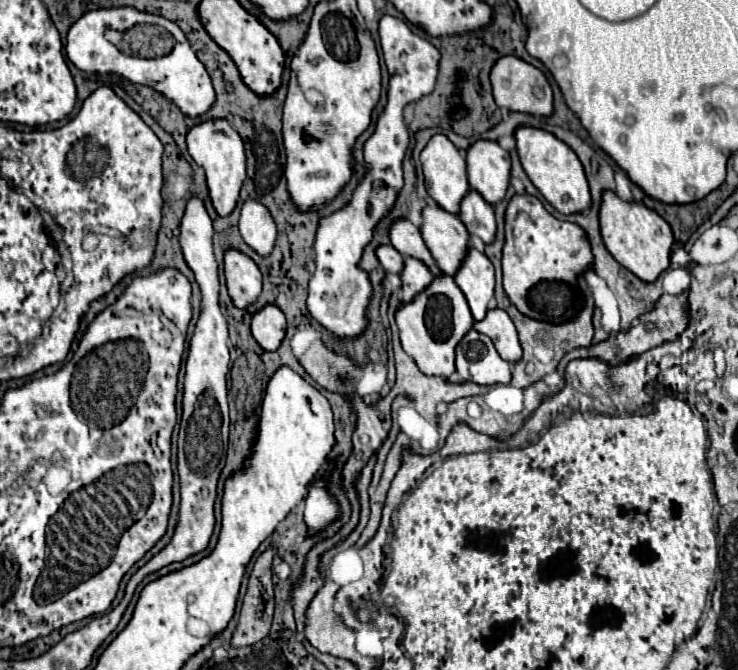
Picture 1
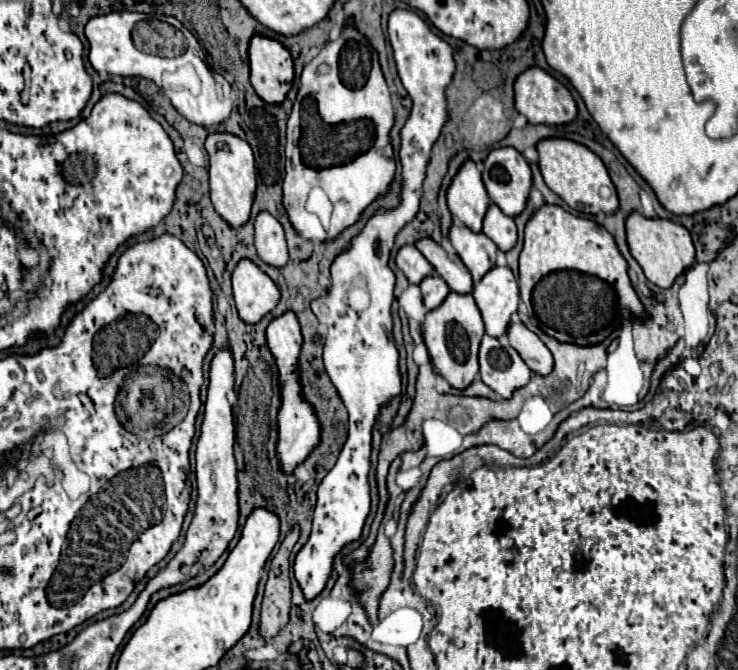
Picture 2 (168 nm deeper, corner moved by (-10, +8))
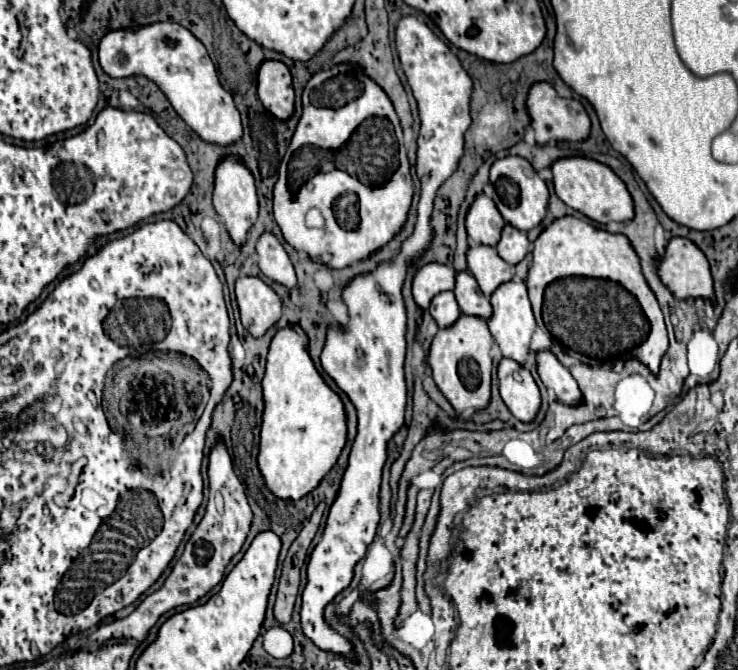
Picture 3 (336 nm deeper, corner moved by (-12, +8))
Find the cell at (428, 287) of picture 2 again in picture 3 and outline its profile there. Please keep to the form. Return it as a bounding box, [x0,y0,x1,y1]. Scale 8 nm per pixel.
[430,291,460,327]

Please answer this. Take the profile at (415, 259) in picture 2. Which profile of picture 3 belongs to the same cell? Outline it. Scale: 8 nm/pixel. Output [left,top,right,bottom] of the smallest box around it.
[412,263,454,309]

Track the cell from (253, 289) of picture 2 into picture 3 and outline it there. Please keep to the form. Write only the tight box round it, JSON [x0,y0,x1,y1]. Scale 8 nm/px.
[236,277,282,337]

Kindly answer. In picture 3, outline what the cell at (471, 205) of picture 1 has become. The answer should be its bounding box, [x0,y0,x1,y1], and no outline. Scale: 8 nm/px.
[496,223,530,265]

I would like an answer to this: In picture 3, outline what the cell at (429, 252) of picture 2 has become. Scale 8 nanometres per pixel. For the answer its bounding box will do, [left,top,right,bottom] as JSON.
[454,271,492,319]

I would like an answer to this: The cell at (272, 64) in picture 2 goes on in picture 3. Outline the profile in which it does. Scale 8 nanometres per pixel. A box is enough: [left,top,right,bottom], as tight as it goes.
[258,61,294,119]

